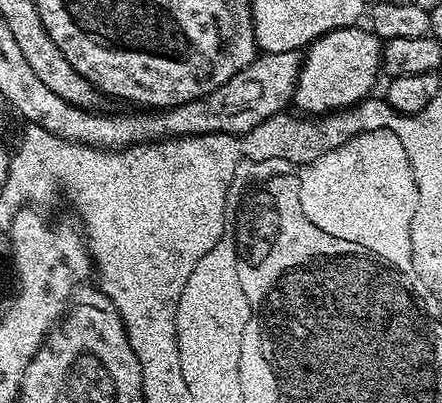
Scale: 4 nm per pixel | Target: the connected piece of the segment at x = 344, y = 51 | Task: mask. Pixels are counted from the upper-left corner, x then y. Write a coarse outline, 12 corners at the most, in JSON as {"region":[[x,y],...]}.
{"region":[[364,25],[309,43],[292,105],[305,116],[374,93],[383,42]]}

